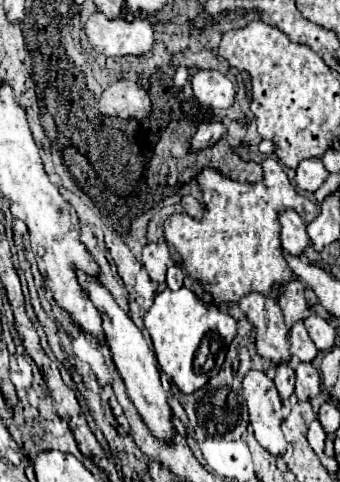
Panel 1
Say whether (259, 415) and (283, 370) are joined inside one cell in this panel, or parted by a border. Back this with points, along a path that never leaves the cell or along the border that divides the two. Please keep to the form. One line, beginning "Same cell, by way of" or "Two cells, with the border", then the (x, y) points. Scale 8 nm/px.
Two cells, with the border (272, 376), (277, 391), (279, 392), (280, 400), (284, 404)

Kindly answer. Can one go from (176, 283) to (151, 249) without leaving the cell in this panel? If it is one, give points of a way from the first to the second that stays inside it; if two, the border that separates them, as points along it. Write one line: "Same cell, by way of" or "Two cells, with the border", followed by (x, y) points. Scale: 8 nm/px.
Two cells, with the border (165, 282), (167, 269), (169, 268), (169, 265), (173, 262)

